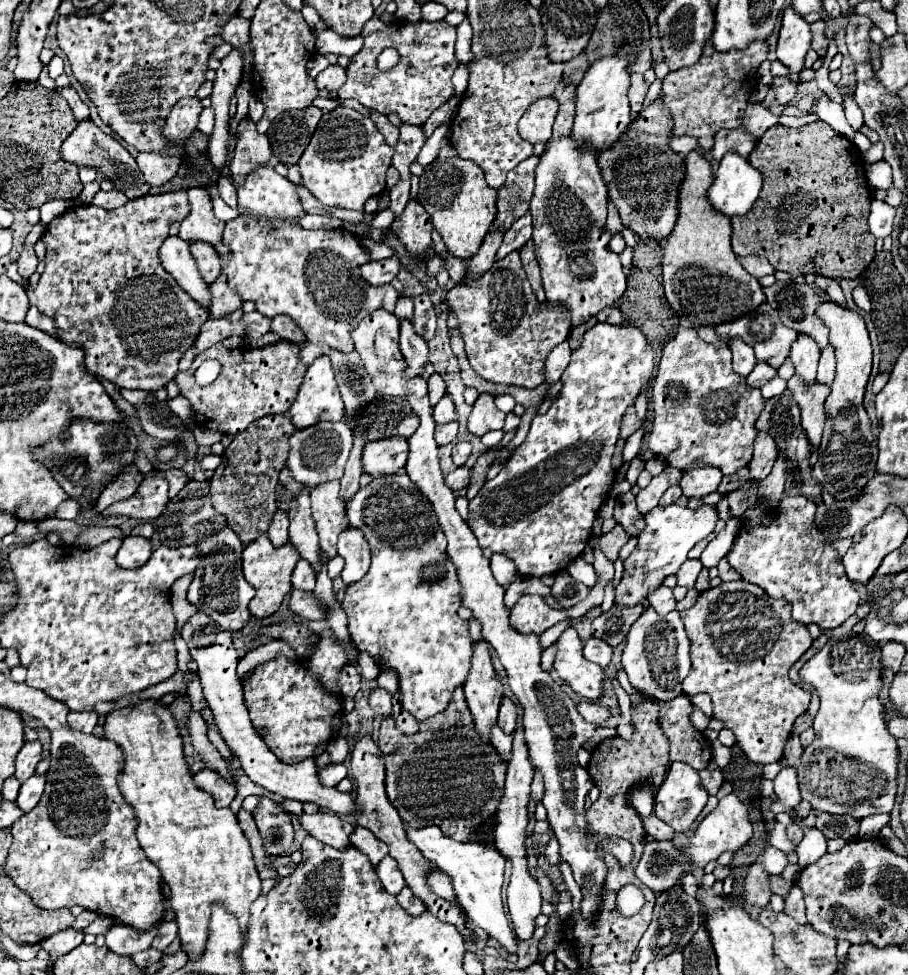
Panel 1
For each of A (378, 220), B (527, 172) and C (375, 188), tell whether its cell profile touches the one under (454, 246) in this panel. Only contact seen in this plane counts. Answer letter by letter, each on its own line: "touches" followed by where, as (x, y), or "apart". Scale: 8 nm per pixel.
A: apart
B: touches (496, 210)
C: apart

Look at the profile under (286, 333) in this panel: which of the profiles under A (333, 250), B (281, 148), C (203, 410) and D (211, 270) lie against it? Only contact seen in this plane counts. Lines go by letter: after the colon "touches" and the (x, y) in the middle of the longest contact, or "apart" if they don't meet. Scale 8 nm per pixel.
A: touches (294, 321)
B: apart
C: touches (289, 341)
D: apart

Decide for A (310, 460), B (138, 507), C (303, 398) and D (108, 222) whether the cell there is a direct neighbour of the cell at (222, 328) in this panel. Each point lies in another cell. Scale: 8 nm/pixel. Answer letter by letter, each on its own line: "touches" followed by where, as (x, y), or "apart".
A: apart
B: apart
C: apart
D: touches (199, 331)

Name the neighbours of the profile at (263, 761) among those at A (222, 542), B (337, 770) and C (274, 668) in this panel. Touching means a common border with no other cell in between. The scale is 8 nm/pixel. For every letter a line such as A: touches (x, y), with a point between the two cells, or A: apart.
A: touches (215, 622)
B: touches (320, 782)
C: touches (280, 759)

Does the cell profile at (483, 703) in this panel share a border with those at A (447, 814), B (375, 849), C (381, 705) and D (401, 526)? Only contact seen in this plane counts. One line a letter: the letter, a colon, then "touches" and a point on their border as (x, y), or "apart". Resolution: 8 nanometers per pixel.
A: touches (479, 733)
B: apart
C: apart
D: touches (469, 664)

